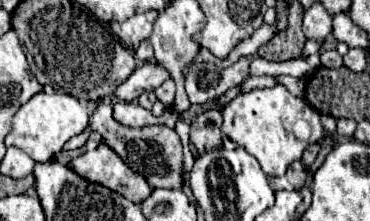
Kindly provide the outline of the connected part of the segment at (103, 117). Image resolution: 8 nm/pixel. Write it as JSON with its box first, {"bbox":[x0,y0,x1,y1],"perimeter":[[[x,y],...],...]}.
{"bbox":[89,102,183,188],"perimeter":[[[101,102],[89,118],[89,128],[99,132],[105,138],[105,144],[117,152],[117,156],[137,174],[145,176],[153,188],[181,188],[181,172],[183,172],[183,146],[175,132],[165,124],[143,126],[143,128],[127,128],[113,120],[113,108]]]}

